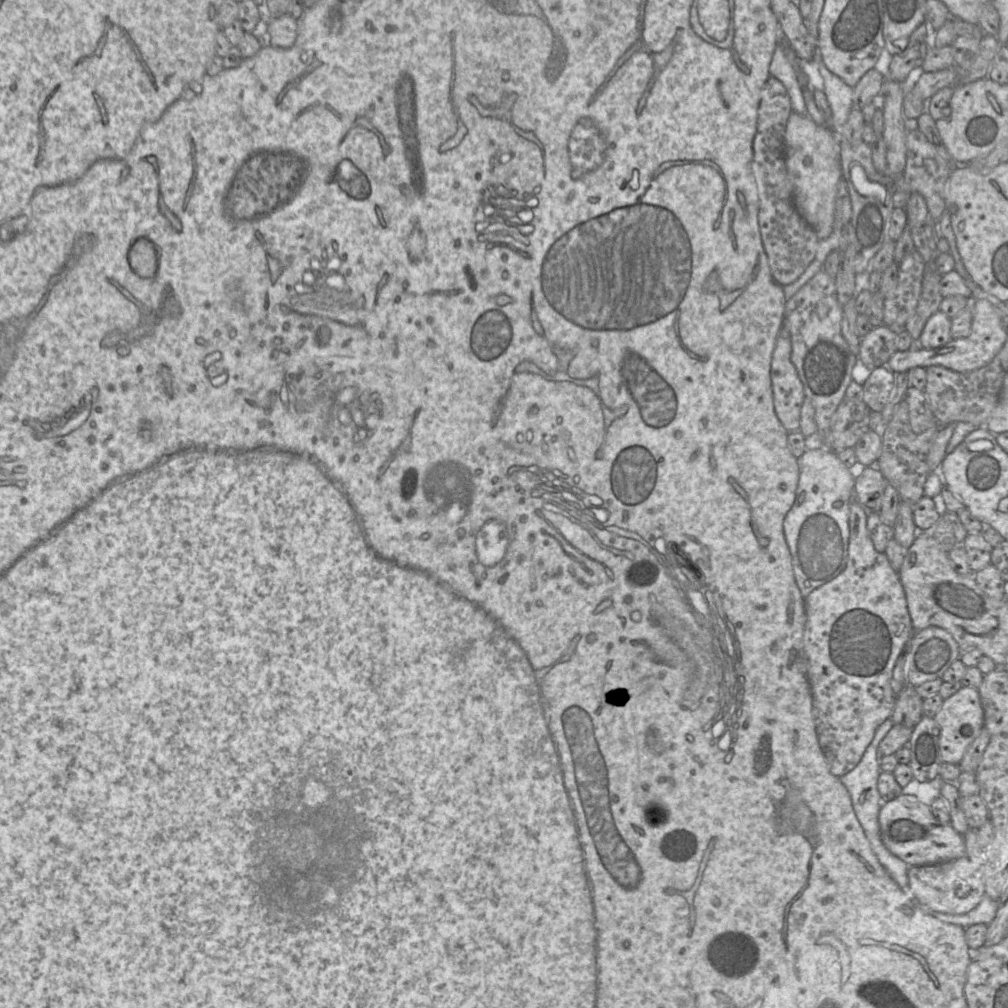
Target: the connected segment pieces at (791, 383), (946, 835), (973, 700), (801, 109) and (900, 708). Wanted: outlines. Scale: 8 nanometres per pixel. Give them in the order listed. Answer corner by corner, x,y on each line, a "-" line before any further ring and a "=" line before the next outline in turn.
782,326
772,353
770,378
775,414
787,432
800,430
800,413
805,399
791,352
790,335
=
901,795
884,803
879,814
881,837
887,849
909,867
951,862
966,856
964,838
952,825
940,825
931,808
913,795
=
962,687
957,693
944,700
934,721
940,727
939,748
943,763
959,765
966,750
984,728
984,710
978,690
=
780,40
778,41
771,59
769,73
781,81
786,88
791,101
792,111
798,114
806,114
802,84
796,68
790,61
790,56
795,57
795,53
788,48
791,47
783,45
=
905,686
896,697
894,712
891,716
893,723
914,729
924,717
923,701
915,687

